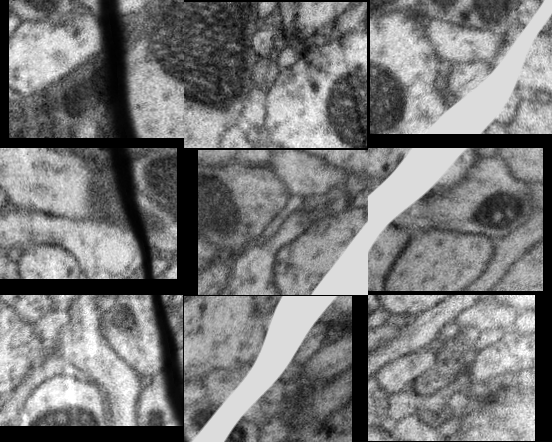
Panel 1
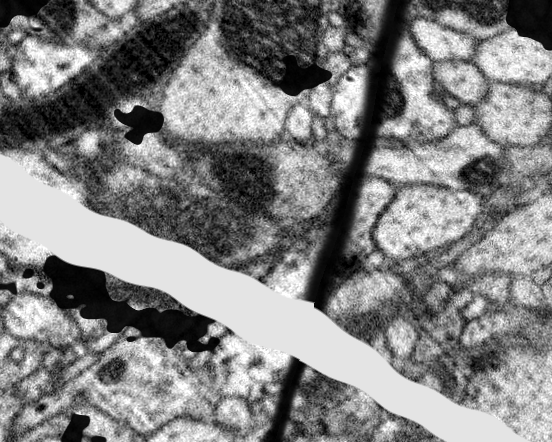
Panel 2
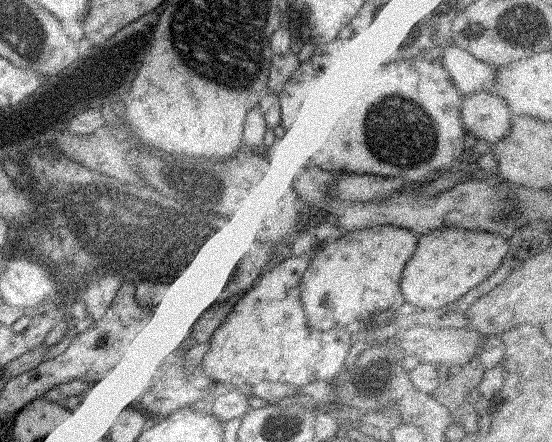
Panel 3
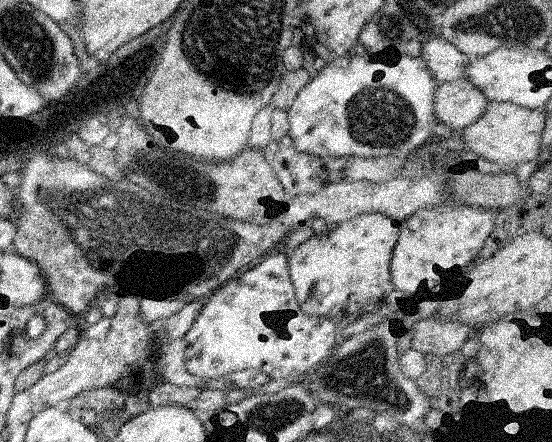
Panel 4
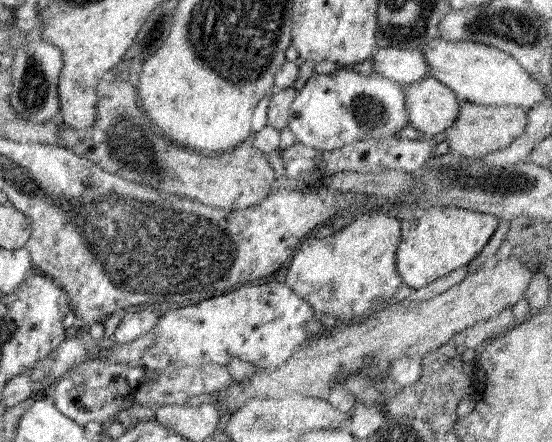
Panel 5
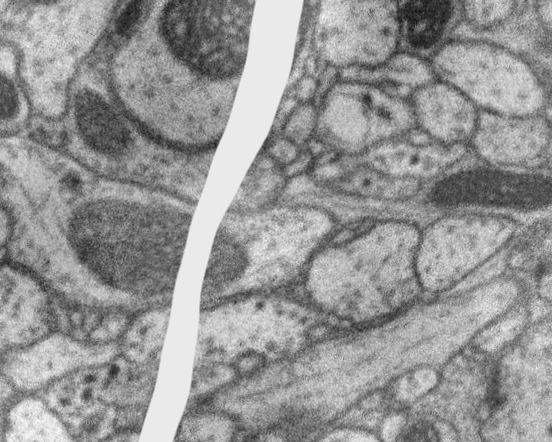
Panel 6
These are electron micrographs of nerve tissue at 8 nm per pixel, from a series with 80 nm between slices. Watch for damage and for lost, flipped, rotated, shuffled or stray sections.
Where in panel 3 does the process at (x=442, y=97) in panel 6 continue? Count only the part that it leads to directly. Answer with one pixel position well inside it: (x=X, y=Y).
(x=488, y=117)

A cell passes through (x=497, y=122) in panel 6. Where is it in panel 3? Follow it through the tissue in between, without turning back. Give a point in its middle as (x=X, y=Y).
(x=536, y=157)

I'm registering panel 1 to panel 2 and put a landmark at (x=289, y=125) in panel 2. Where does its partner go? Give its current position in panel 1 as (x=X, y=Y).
(x=221, y=142)

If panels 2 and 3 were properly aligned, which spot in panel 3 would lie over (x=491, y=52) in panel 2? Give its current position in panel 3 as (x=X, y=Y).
(x=521, y=78)

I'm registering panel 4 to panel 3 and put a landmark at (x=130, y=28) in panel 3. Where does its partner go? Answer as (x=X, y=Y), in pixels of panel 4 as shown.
(x=142, y=38)

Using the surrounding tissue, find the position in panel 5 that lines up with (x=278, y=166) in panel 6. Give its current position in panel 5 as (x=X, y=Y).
(x=259, y=161)

